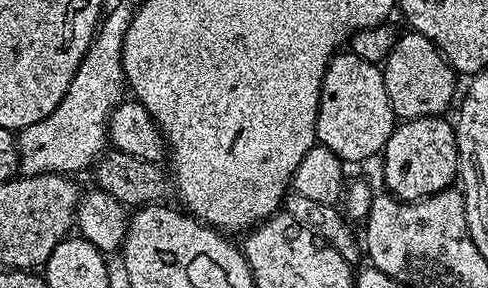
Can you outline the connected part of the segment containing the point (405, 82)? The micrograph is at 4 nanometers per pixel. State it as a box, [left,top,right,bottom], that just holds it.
[383,31,458,118]

